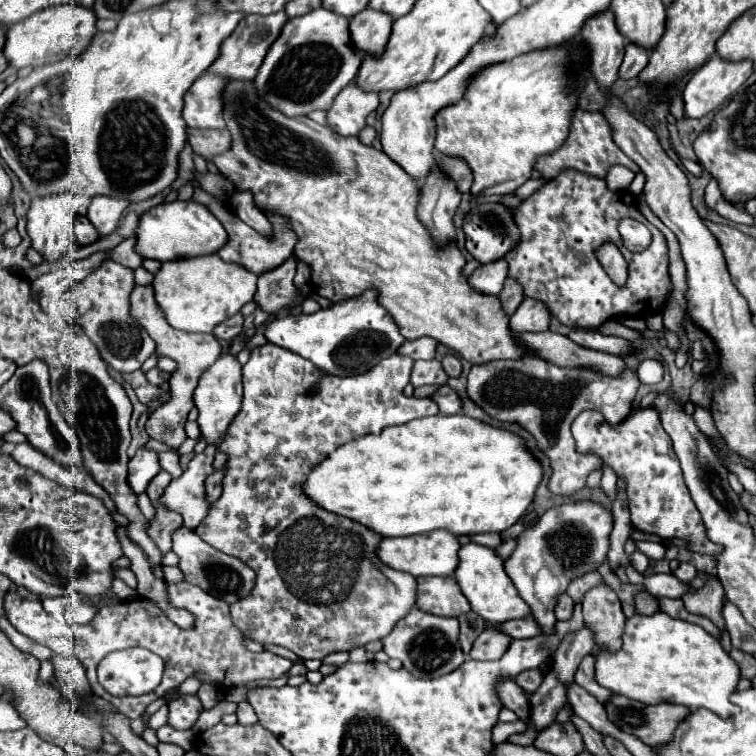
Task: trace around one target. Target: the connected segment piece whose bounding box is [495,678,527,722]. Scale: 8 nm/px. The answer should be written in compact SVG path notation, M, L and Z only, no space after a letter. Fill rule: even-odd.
M513 678L501 680L497 684L495 692L497 692L497 696L505 708L513 710L519 716L519 720L527 722L527 694L523 690L519 690L519 686L515 684Z

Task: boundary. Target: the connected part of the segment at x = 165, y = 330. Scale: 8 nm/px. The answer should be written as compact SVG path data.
M151 284L149 286L135 286L135 290L131 294L131 312L143 324L143 328L149 332L149 336L155 340L157 354L159 356L169 356L179 364L179 368L171 374L171 380L169 380L171 400L165 406L153 410L149 420L147 420L147 434L153 440L159 440L159 442L167 444L173 452L177 452L179 446L187 440L185 422L187 422L189 410L193 408L193 390L197 388L197 382L199 382L201 374L219 358L221 346L219 346L219 342L213 334L187 334L183 330L175 330L165 320L163 310L157 306Z

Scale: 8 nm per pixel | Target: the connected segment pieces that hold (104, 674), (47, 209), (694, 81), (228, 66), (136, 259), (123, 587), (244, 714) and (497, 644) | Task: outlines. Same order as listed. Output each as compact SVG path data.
M145 648L117 650L99 662L97 676L113 696L141 696L161 684L163 660Z
M57 194L53 198L35 198L31 202L31 208L27 212L27 234L31 238L31 246L47 260L47 262L59 262L65 252L71 246L71 234L73 234L73 222L79 210L89 202L89 198L73 196L73 194Z
M713 56L703 64L687 82L683 90L683 102L685 102L685 114L689 118L703 118L705 114L717 110L753 72L753 62L751 60L741 60L741 62L729 62L719 56Z
M285 10L281 12L273 12L267 16L259 16L259 14L251 14L245 16L239 24L237 30L223 42L221 46L221 54L219 58L211 64L209 70L215 70L217 74L223 74L225 78L239 78L239 80L251 80L255 78L255 74L259 72L259 66L269 50L269 46L279 38L285 22L287 22L287 14Z
M131 236L131 238L127 238L127 240L123 240L119 246L115 246L115 262L119 262L119 264L123 264L123 266L129 266L129 268L139 268L141 266L141 262L143 262L143 258L135 252L135 242L137 242L137 238L135 236Z
M114 578L112 583L112 593L117 595L121 600L137 598L137 591L135 589L129 588L122 580Z
M247 700L239 702L239 708L237 708L237 718L241 724L255 724L257 722L257 714L253 712L251 704Z
M487 628L475 642L473 642L473 648L469 652L469 656L473 660L499 660L505 650L509 648L511 644L511 638L493 630L493 628Z

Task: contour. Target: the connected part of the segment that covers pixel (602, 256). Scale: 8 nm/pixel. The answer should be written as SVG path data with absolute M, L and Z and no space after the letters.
M606 242L595 250L595 256L603 270L609 274L609 278L623 288L627 282L627 266L619 248L612 242Z

